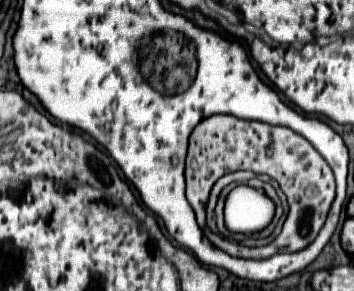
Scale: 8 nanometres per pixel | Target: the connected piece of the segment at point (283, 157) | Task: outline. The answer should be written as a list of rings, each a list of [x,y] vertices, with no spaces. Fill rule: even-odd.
[[[213,114],[201,120],[191,132],[187,164],[185,164],[185,180],[187,180],[187,200],[193,206],[197,214],[197,222],[207,234],[207,238],[217,248],[225,250],[231,256],[255,258],[255,260],[269,258],[279,252],[297,252],[297,250],[303,250],[307,244],[311,244],[311,240],[315,240],[315,236],[319,234],[327,218],[329,206],[335,198],[335,180],[331,176],[329,164],[317,154],[317,150],[303,136],[299,136],[297,132],[285,126],[239,120],[235,116],[225,116],[225,114]],[[235,170],[251,170],[255,174],[267,174],[281,186],[281,190],[287,196],[287,202],[289,202],[287,220],[283,224],[281,234],[267,246],[245,250],[245,246],[219,238],[205,228],[205,204],[207,204],[211,186],[223,174],[229,174]]]

